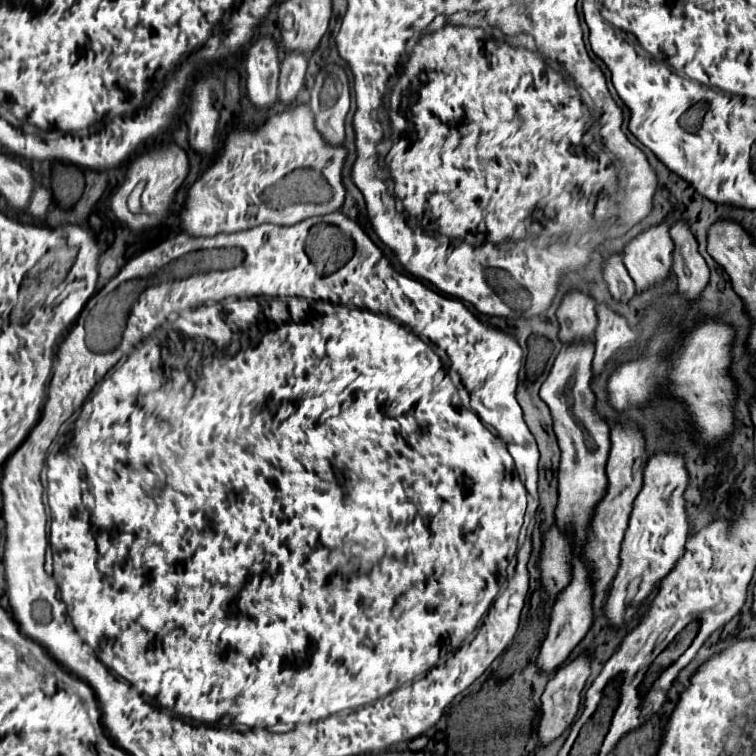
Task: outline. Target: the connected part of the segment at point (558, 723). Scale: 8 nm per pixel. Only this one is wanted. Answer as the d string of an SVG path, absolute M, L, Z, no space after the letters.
M581 655L573 663L559 667L555 677L545 685L545 691L541 695L541 719L537 725L537 737L539 737L541 747L545 747L545 745L553 743L557 737L561 737L575 721L577 711L579 711L579 701L581 701L579 695L581 695L581 689L585 687L587 675L589 675L589 659L587 659L587 655Z

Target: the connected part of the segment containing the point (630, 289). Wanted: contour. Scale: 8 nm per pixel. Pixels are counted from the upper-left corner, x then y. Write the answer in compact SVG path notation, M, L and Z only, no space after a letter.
M611 255L607 257L605 263L605 283L609 285L609 293L615 301L621 303L629 303L635 295L635 285L621 261L619 255Z

